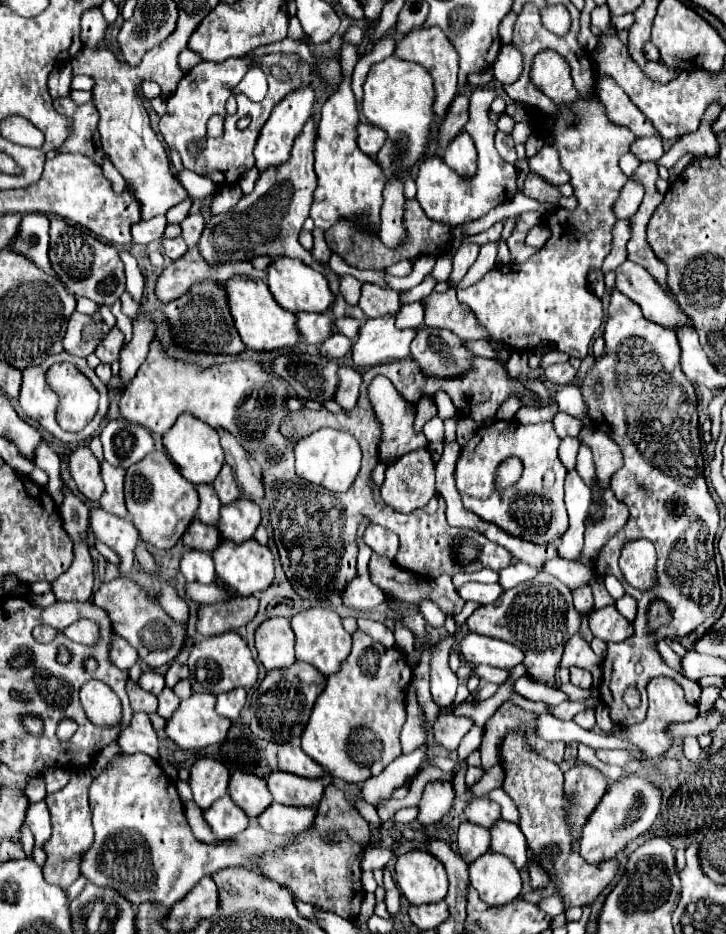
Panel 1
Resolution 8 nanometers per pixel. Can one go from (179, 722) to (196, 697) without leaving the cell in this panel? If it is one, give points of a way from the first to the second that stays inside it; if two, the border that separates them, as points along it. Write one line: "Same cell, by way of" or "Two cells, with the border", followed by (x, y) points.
Same cell, by way of (189, 710)

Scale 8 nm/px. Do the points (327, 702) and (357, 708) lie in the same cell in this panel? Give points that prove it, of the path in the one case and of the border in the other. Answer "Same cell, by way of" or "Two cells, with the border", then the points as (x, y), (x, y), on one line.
Same cell, by way of (335, 700)

